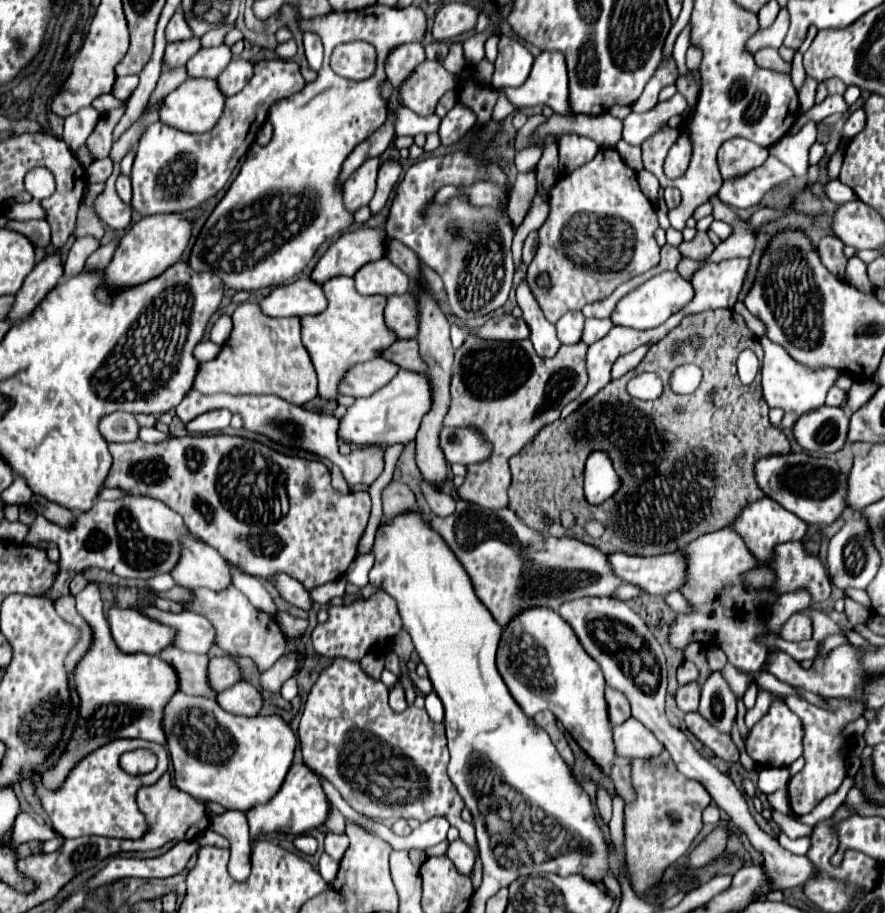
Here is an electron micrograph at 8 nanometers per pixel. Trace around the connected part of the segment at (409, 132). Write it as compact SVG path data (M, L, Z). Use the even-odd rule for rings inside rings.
M410 108L396 110L396 136L416 136L417 134L428 134L438 132L440 118L436 114L432 116L418 116Z

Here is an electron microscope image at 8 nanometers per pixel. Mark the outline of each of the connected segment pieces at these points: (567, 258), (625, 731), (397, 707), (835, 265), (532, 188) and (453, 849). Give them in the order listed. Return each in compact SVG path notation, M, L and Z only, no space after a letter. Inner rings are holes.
M600 150L598 158L582 166L582 170L560 176L556 186L550 190L550 216L540 228L538 252L528 266L526 276L546 320L556 324L566 310L582 310L586 304L610 296L616 286L654 268L660 262L660 246L654 240L656 228L658 218L652 202L642 194L636 172L630 170L616 150ZM542 272L550 276L550 290L544 290L536 284L536 278Z
M636 718L614 728L614 744L618 754L626 758L654 758L664 750L664 744Z
M400 682L390 690L390 708L394 712L404 712L406 710L406 700L404 700L404 688L400 686Z
M824 234L818 242L818 254L820 254L820 260L822 264L840 280L844 280L844 270L846 270L846 256L842 252L844 244L836 238L836 236L830 236L830 234Z
M536 170L527 174L518 174L514 188L510 192L510 202L508 202L508 218L514 228L518 228L524 216L528 214L537 189Z
M460 838L454 840L454 842L450 842L450 846L448 846L448 850L446 850L446 856L456 864L456 868L458 868L462 874L466 874L466 876L472 874L474 852L472 852Z

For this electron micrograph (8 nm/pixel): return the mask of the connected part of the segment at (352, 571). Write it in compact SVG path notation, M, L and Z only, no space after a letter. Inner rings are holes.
M372 554L356 556L356 560L346 570L346 580L356 584L358 588L364 588L368 584L368 572L370 572L372 564L374 564L374 556Z

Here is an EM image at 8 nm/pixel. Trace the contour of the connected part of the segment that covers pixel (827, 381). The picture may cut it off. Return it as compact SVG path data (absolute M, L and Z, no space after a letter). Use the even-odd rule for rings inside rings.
M766 336L760 338L760 346L764 352L763 367L761 372L762 392L764 400L768 402L770 408L782 408L784 418L782 418L782 428L790 430L790 426L806 412L816 410L818 406L824 404L826 392L830 386L842 376L842 370L836 368L820 368L820 370L808 370L800 362L792 360L792 356L778 344L770 342Z

